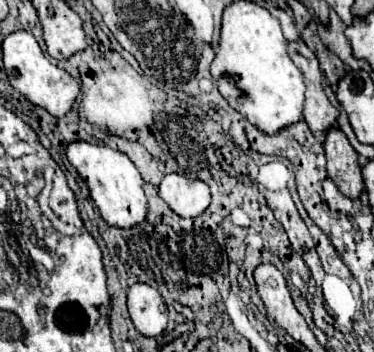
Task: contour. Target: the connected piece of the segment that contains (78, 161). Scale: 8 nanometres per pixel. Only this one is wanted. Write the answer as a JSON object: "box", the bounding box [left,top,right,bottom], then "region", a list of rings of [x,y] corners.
{"box":[66,142,148,228],"region":[[[72,142],[66,150],[68,160],[78,170],[78,174],[86,180],[90,188],[90,196],[98,206],[100,216],[116,228],[132,228],[144,222],[148,214],[148,200],[144,194],[144,180],[132,160],[118,150],[112,150],[104,144],[88,144],[88,142]]]}

